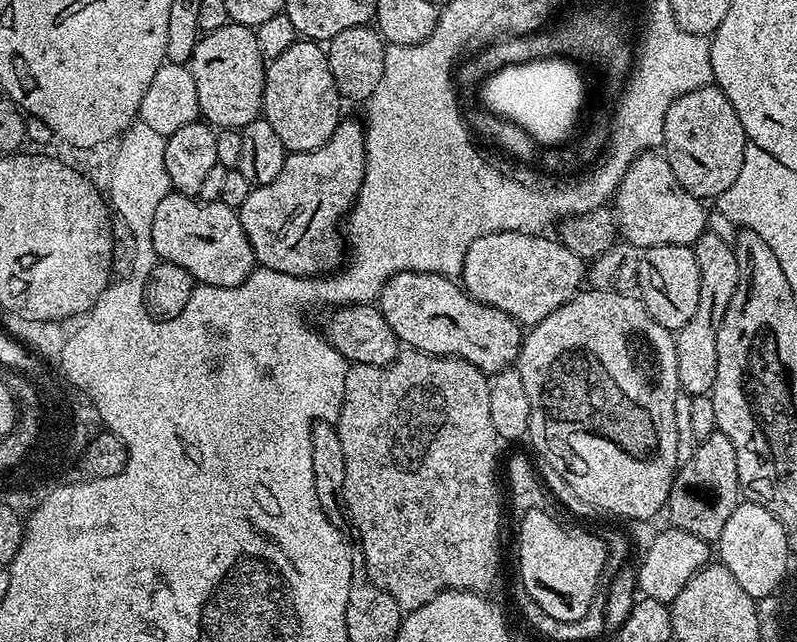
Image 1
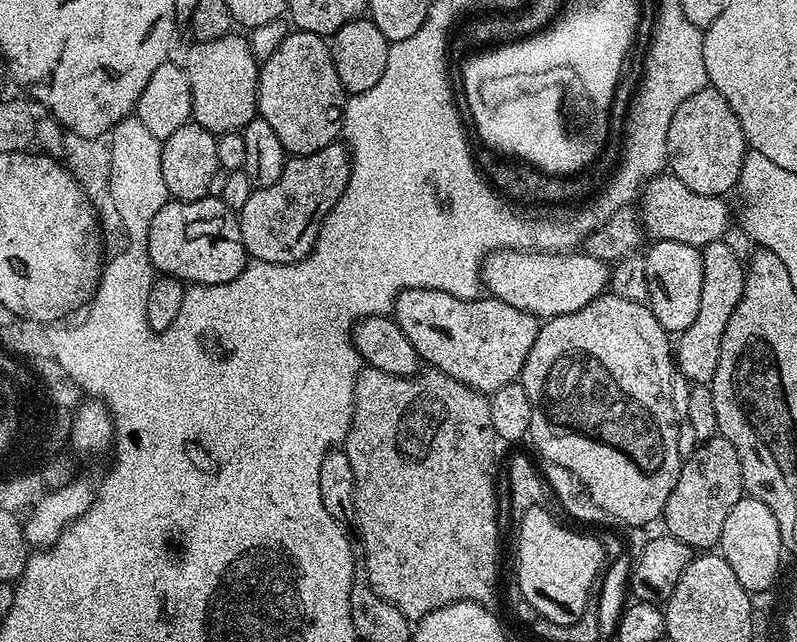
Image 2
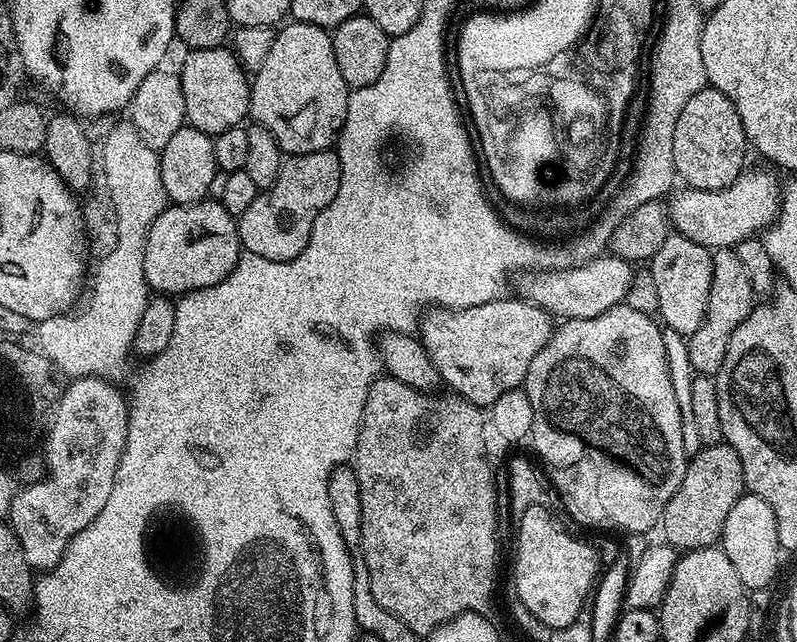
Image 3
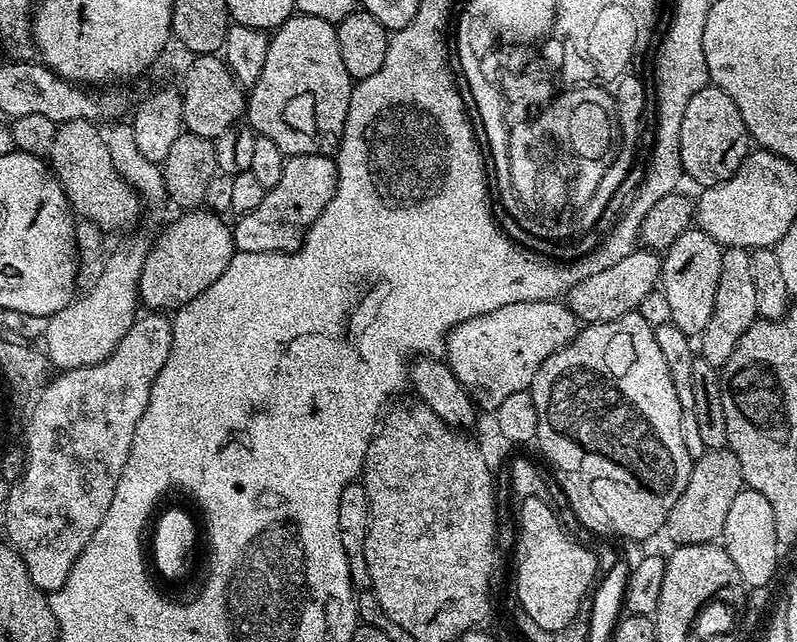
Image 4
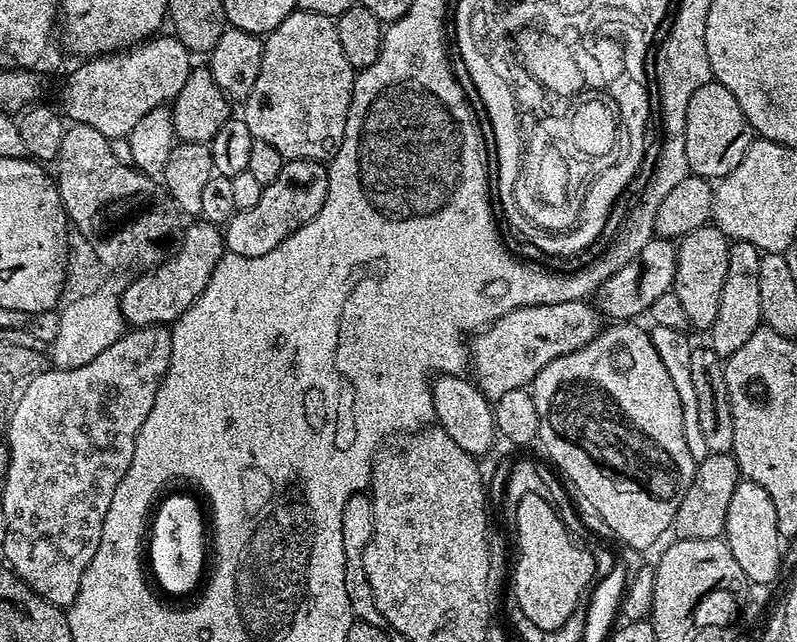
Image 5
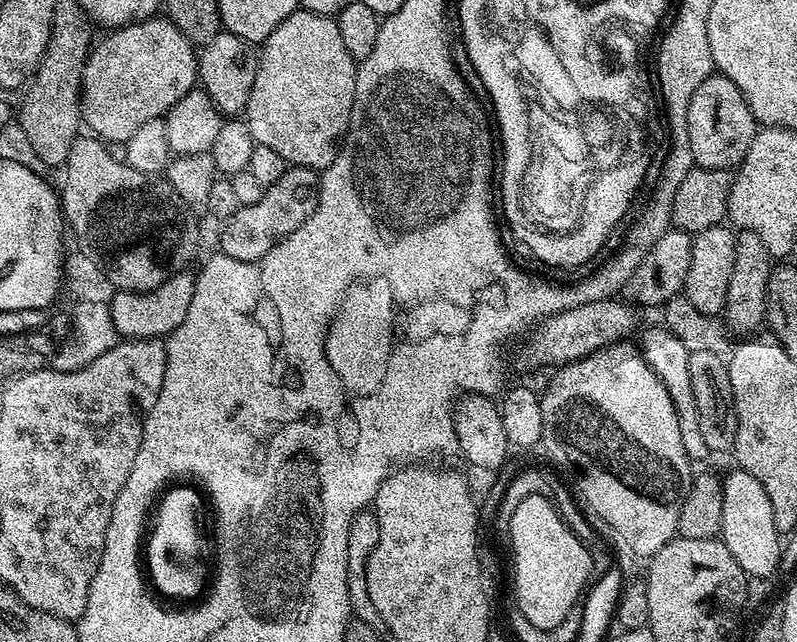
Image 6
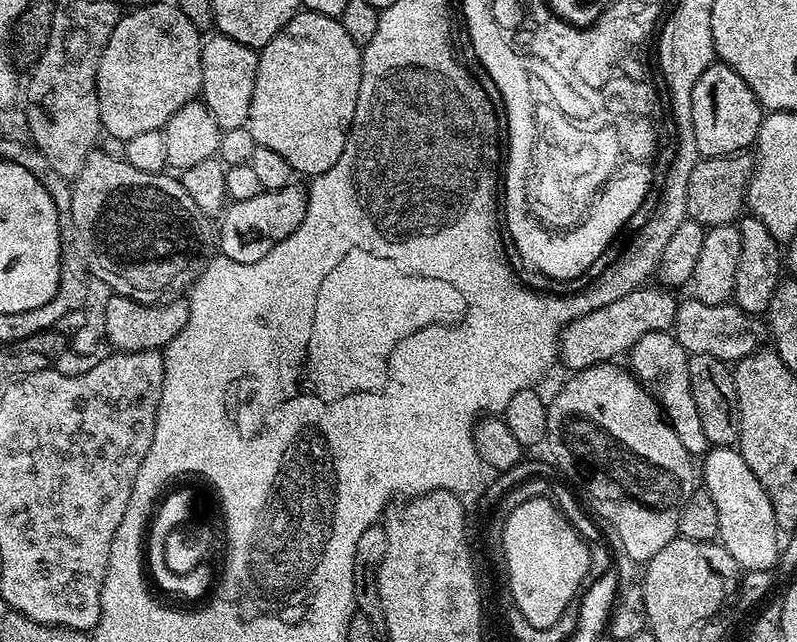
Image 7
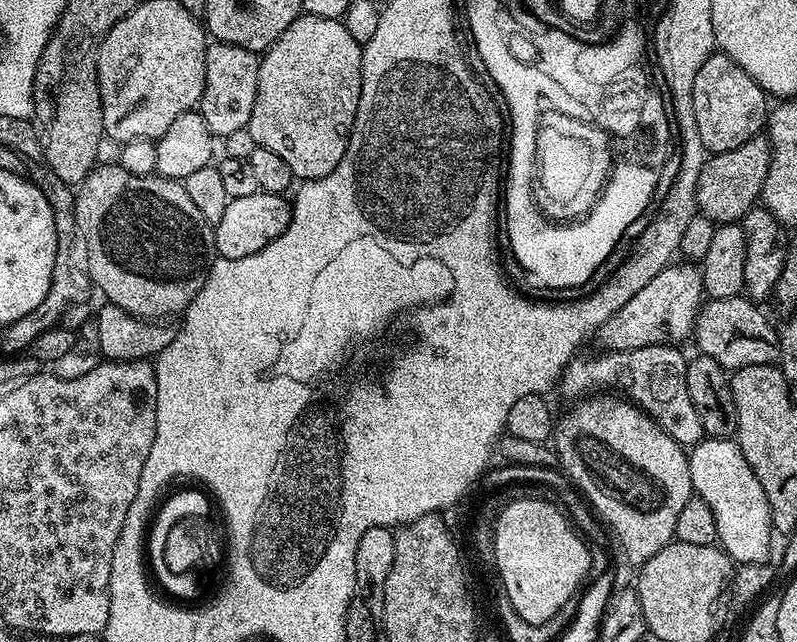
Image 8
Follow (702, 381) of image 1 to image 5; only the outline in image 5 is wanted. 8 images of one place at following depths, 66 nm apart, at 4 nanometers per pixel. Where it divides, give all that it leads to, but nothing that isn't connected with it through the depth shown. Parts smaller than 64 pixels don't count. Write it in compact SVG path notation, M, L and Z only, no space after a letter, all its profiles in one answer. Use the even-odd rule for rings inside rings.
M733 240L728 245L726 283L722 286L722 298L718 302L718 318L710 329L710 347L722 358L730 357L761 327L762 301L758 291L758 262L762 253L750 242Z

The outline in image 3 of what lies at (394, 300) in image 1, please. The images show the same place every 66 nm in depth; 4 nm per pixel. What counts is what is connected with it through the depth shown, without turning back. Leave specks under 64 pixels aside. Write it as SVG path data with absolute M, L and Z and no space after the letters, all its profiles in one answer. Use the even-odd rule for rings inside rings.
M528 298L508 299L491 300L482 306L469 308L433 306L420 317L418 325L418 339L423 344L426 354L430 354L430 362L438 366L441 381L445 385L449 384L452 387L449 389L461 400L468 400L481 410L498 402L502 394L523 385L526 374L530 370L530 362L534 362L534 354L538 354L538 350L546 346L554 331L554 317L545 308L539 308Z

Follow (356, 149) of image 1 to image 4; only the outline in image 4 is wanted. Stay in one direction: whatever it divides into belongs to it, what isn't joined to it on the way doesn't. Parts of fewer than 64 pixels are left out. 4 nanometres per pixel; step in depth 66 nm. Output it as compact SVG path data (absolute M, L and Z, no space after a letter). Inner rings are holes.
M289 156L282 166L278 186L267 189L262 203L250 214L239 217L232 228L238 252L292 252L300 247L312 224L326 210L336 189L336 162L332 156Z

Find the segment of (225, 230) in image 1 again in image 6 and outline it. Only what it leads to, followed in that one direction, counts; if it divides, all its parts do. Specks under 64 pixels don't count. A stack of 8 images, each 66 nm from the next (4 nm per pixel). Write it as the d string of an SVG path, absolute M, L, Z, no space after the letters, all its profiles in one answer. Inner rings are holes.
M188 270L175 272L170 279L162 282L152 292L115 292L111 303L108 305L108 309L116 327L117 337L130 340L158 340L171 336L174 329L182 326L186 314L192 309L193 303L198 296L197 277L195 275L192 277L190 273L191 271Z

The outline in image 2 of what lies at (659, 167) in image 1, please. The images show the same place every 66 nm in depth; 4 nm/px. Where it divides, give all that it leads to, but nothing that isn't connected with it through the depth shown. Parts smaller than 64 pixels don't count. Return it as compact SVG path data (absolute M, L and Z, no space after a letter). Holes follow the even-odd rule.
M661 174L644 185L638 197L638 208L642 213L644 231L653 241L686 242L703 249L705 244L721 239L730 227L726 201L719 196L694 194L694 190L690 190L690 186L682 183L677 176Z

